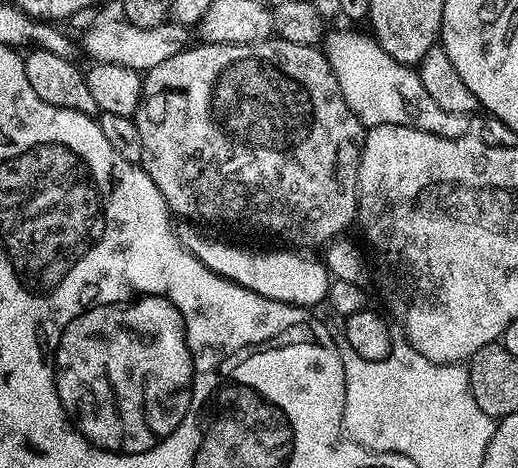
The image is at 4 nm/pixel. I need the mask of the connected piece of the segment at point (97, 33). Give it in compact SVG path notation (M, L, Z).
M119 21L120 23L103 23L97 22L95 26L83 32L82 35L82 51L85 56L89 55L89 60L97 63L113 63L114 65L126 65L130 69L146 73L150 69L154 69L154 65L162 65L162 61L170 61L170 57L174 57L178 53L188 50L190 40L188 40L189 28L183 23L169 21L160 23L157 27L136 27L127 21Z

